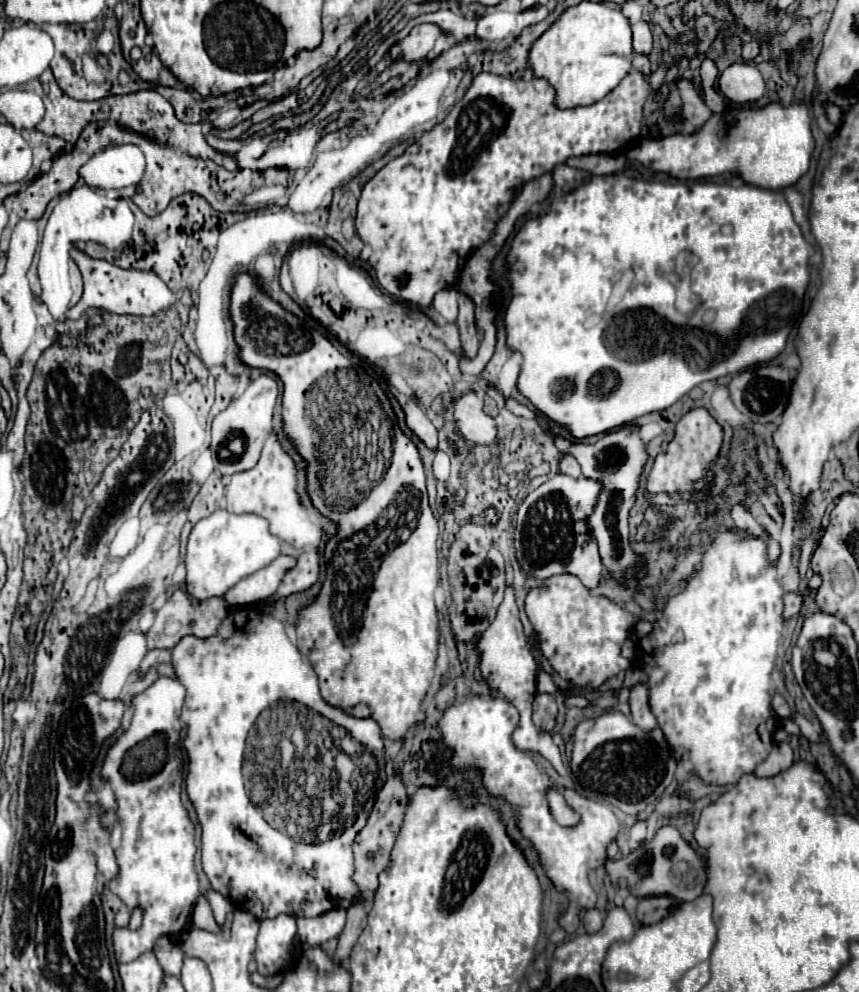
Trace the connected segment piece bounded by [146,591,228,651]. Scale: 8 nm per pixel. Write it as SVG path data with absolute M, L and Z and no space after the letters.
M174 591L174 595L166 601L166 605L156 613L156 621L146 633L148 649L170 649L174 647L182 637L186 635L198 635L198 637L210 637L218 629L218 623L222 623L224 615L228 611L228 605L222 597L210 597L202 603L194 603L188 593Z

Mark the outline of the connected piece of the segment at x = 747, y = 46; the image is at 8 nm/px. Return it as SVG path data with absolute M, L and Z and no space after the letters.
M748 41L748 43L744 43L744 47L742 47L742 57L744 57L746 63L754 61L758 55L760 55L760 43L758 43L758 41Z

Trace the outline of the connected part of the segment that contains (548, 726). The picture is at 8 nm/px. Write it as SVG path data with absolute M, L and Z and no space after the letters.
M536 695L534 697L534 723L542 731L552 731L556 725L556 701L554 695Z

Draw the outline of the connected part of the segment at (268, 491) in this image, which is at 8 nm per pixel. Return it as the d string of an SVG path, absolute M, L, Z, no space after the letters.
M276 435L266 439L260 461L254 469L232 475L232 481L226 487L226 509L230 513L254 513L264 517L270 523L270 533L296 549L316 547L322 537L322 529L314 523L296 495L296 465L286 455Z

